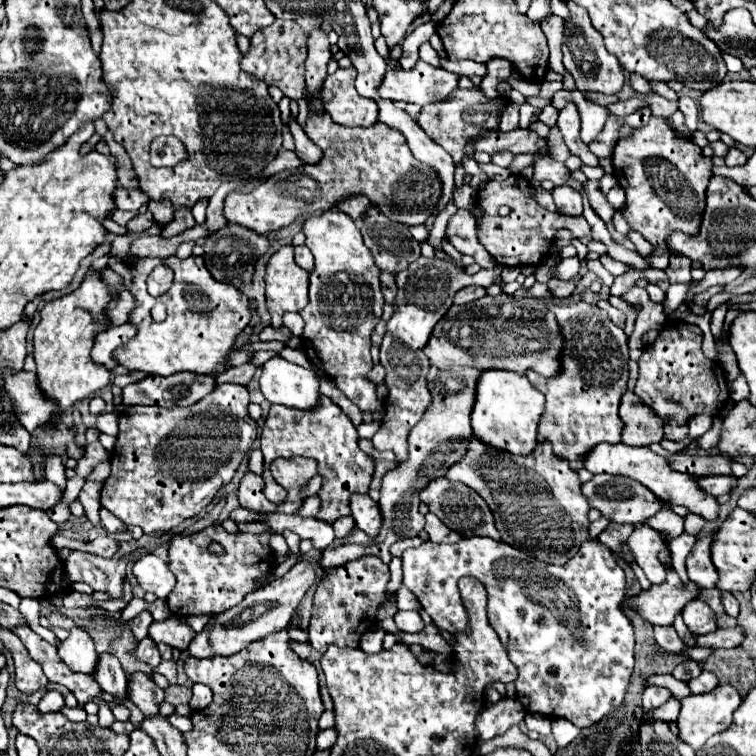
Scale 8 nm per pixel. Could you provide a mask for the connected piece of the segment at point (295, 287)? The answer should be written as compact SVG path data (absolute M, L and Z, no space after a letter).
M283 245L265 267L265 297L271 325L283 325L283 313L301 311L307 305L309 273L293 261L293 247Z

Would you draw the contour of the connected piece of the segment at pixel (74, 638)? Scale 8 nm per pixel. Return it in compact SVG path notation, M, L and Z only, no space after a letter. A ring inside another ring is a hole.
M87 627L69 629L69 637L59 645L59 657L71 671L93 673L97 665L97 651L91 631Z

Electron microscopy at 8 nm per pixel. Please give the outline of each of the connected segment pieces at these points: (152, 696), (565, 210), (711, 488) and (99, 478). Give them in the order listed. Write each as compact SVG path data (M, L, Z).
M133 673L129 677L129 699L143 711L143 715L155 715L157 705L163 701L163 689L145 673Z
M569 185L555 187L553 191L553 201L557 205L557 211L563 215L581 215L583 213L583 197L579 191L571 189Z
M713 475L699 477L695 481L697 481L697 485L701 485L701 489L705 489L705 493L713 493L715 497L729 493L731 487L735 485L733 477L723 477L723 475L721 477L713 477Z
M108 462L108 466L96 466L91 474L87 477L86 481L103 483L107 477L109 477L111 471L111 465Z

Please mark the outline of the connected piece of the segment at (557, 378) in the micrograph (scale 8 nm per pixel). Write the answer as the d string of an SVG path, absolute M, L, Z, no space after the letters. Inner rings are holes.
M577 301L571 305L549 305L549 311L557 315L557 323L563 335L563 349L561 349L561 369L553 377L541 377L535 371L525 373L529 383L545 395L545 409L541 413L539 425L539 441L549 441L553 445L555 455L567 459L573 469L583 467L581 457L593 449L597 443L619 443L623 421L619 419L619 401L627 391L627 375L629 375L629 351L627 351L627 337L621 327L617 327L597 305L587 301Z

